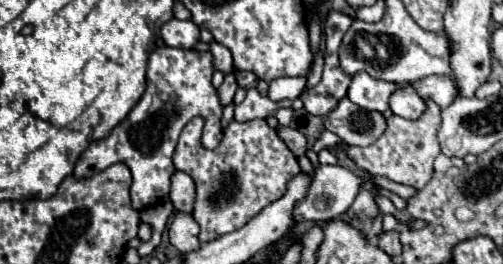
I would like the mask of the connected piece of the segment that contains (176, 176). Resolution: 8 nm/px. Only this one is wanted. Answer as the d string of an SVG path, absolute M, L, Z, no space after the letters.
M176 170L172 174L172 188L170 188L170 200L174 204L176 210L182 212L192 212L192 204L194 204L194 182L192 178L182 172Z

